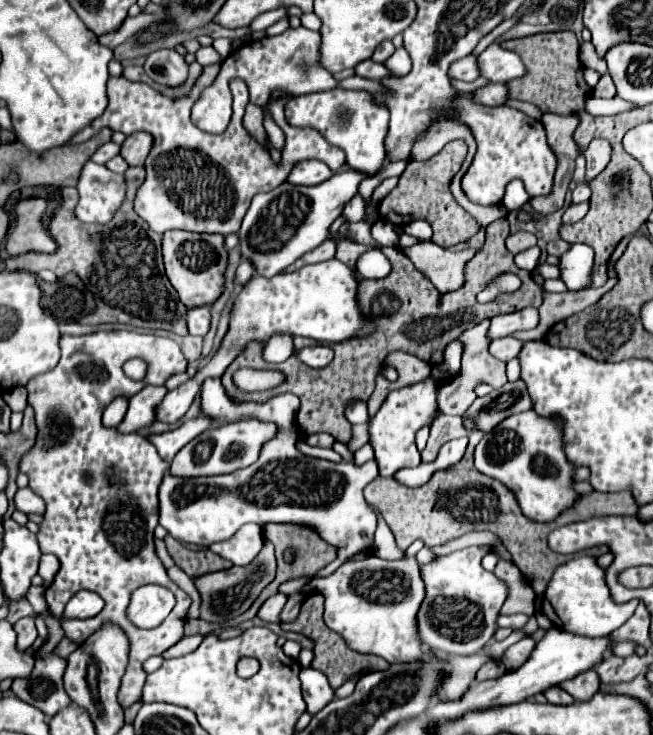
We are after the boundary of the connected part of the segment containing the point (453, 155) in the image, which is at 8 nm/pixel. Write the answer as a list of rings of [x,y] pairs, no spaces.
[[[448,142],[436,156],[432,156],[426,162],[410,160],[404,174],[400,176],[398,186],[380,202],[378,208],[380,216],[388,222],[402,227],[414,220],[426,220],[434,230],[432,242],[438,246],[444,246],[444,248],[470,240],[480,230],[480,226],[466,210],[462,210],[456,204],[456,200],[452,198],[452,194],[448,190],[448,184],[450,184],[452,176],[460,170],[464,158],[466,158],[466,144]]]

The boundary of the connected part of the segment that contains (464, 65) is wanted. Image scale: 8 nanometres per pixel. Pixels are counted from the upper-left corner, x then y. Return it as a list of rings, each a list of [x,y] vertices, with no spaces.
[[[466,56],[466,58],[460,58],[456,60],[452,66],[450,66],[450,72],[448,72],[452,78],[456,80],[464,80],[464,82],[474,82],[478,78],[478,66],[476,66],[476,56]]]

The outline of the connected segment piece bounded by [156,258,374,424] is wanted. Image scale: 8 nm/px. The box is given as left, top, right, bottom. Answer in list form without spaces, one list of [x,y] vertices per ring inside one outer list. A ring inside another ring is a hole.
[[[336,258],[322,264],[310,264],[292,274],[278,274],[270,280],[252,276],[234,300],[230,330],[224,338],[222,348],[202,370],[194,374],[194,378],[186,380],[164,396],[162,404],[156,410],[158,420],[168,424],[178,422],[194,402],[196,388],[200,388],[208,376],[222,376],[228,364],[238,356],[238,352],[242,352],[242,348],[250,340],[268,342],[268,338],[276,332],[290,332],[294,336],[306,336],[318,342],[342,342],[352,336],[370,334],[374,326],[360,314],[360,308],[356,304],[356,284],[358,280],[352,276],[352,270]]]

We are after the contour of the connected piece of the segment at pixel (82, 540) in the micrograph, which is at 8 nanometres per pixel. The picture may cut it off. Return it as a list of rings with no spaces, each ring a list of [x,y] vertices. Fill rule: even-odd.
[[[94,332],[86,336],[62,336],[60,338],[62,356],[56,368],[52,368],[46,374],[34,376],[28,384],[28,404],[34,408],[36,414],[36,442],[34,446],[20,458],[18,472],[26,474],[30,480],[30,488],[44,498],[48,510],[44,514],[44,522],[40,524],[38,532],[38,544],[42,552],[56,554],[60,560],[60,570],[56,574],[56,580],[46,588],[46,602],[52,616],[56,616],[62,622],[64,636],[70,638],[76,644],[82,644],[84,638],[88,638],[92,632],[102,628],[106,620],[114,620],[118,626],[122,626],[128,632],[130,638],[130,668],[126,670],[122,678],[122,686],[118,692],[118,702],[126,710],[132,704],[142,700],[142,688],[146,684],[146,672],[142,664],[154,656],[162,654],[170,646],[174,646],[184,636],[184,620],[190,608],[190,598],[176,582],[172,582],[166,574],[166,568],[162,566],[160,558],[154,552],[154,528],[158,526],[158,488],[162,484],[164,474],[168,472],[166,462],[158,456],[154,444],[138,434],[120,434],[118,430],[108,430],[102,426],[102,412],[114,398],[132,398],[138,394],[146,384],[162,386],[168,376],[172,376],[178,370],[186,370],[188,360],[180,352],[180,346],[162,336],[150,336],[150,334],[136,334],[136,332]],[[128,358],[142,358],[148,364],[146,380],[134,382],[122,372],[122,364]],[[142,584],[160,584],[170,588],[176,596],[176,606],[168,617],[152,630],[142,630],[134,626],[126,618],[126,606],[130,604],[132,592]],[[80,590],[96,592],[104,600],[104,608],[100,614],[88,618],[88,620],[64,620],[64,606],[66,602]]]

